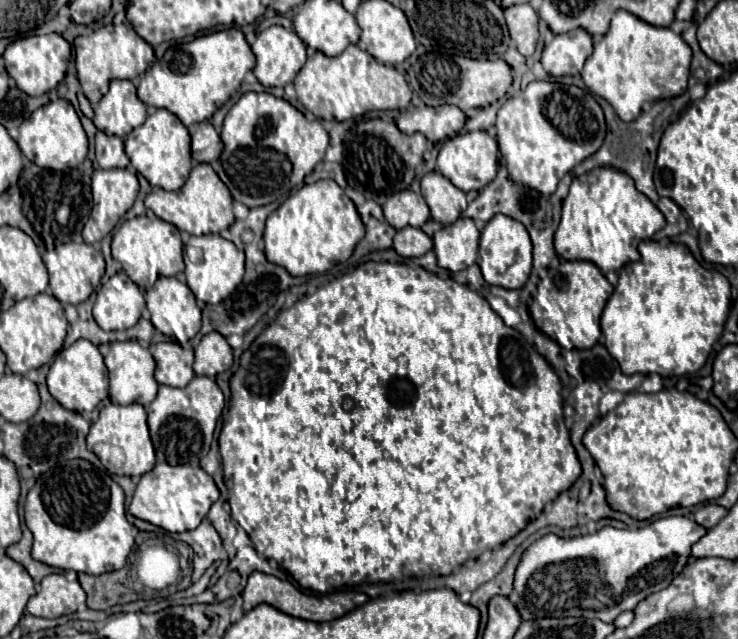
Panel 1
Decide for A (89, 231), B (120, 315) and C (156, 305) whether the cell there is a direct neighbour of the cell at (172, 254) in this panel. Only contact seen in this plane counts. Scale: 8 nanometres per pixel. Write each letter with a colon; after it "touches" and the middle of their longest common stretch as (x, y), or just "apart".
A: touches (117, 226)
B: touches (131, 280)
C: touches (159, 278)

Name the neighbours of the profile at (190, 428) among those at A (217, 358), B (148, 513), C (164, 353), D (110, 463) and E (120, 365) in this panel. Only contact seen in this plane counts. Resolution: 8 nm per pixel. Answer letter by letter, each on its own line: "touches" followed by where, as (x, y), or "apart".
A: touches (205, 375)
B: touches (178, 464)
C: touches (177, 387)
D: touches (150, 435)
E: touches (155, 397)

